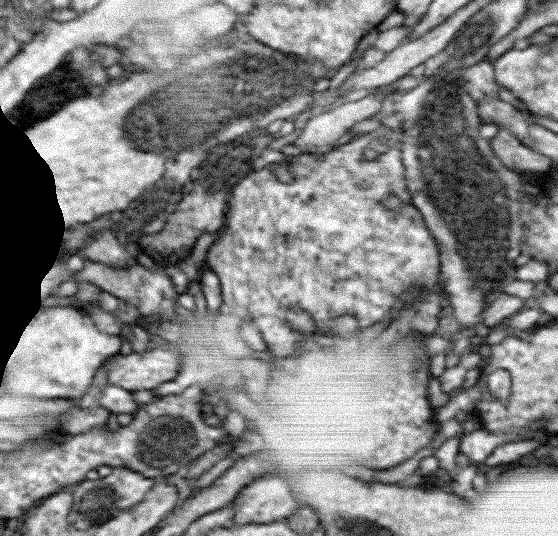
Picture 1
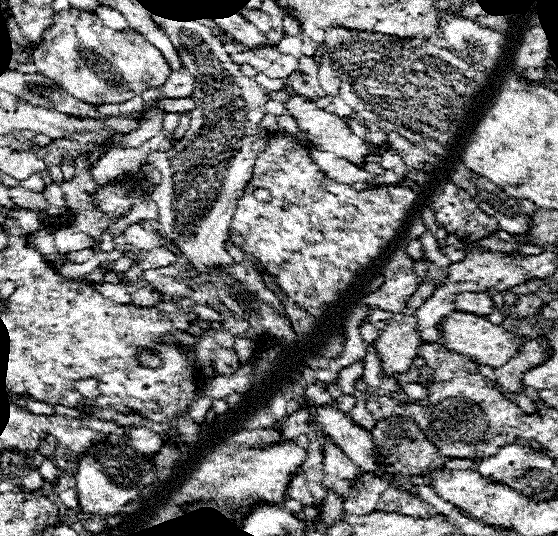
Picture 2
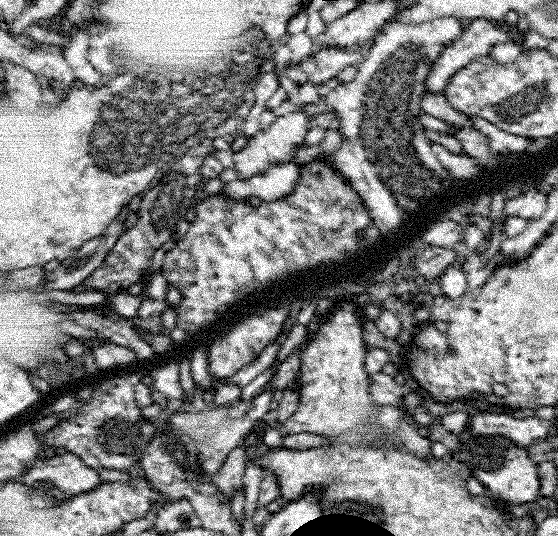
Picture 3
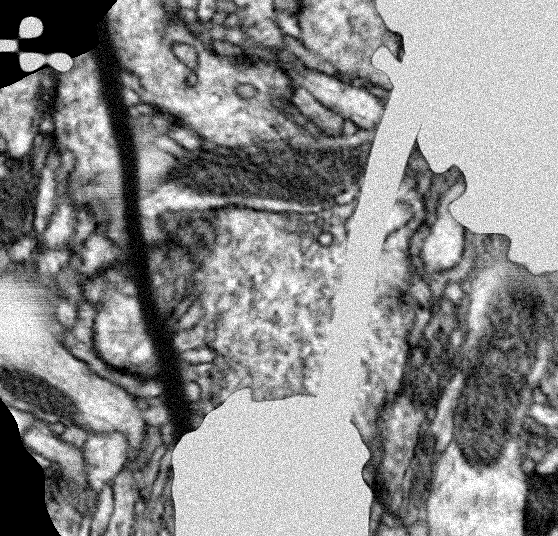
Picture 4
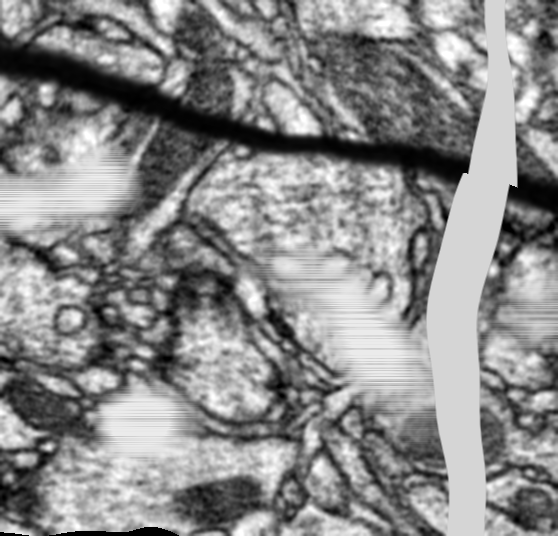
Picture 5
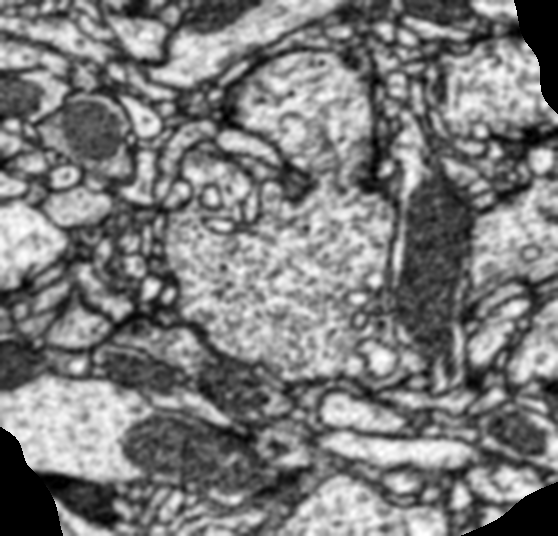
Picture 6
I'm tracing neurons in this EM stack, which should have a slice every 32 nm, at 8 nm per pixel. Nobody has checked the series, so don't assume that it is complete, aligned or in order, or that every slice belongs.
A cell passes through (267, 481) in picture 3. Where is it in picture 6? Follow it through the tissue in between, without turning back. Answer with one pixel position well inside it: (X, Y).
(171, 14)

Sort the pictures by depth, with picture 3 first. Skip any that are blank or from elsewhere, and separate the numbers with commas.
3, 2, 5, 1, 4, 6

